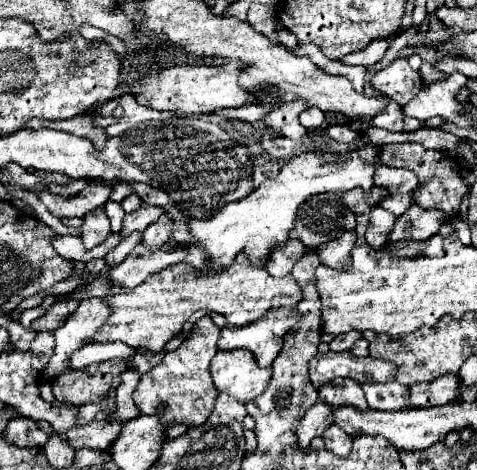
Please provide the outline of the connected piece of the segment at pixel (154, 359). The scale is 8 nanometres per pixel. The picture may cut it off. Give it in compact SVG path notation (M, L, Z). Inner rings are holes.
M137 350L135 352L135 356L133 356L133 360L131 360L131 364L135 366L135 370L137 372L147 372L149 368L153 368L153 364L157 364L159 360L163 358L163 352L159 352L159 354L153 354L153 352L145 352L145 350Z

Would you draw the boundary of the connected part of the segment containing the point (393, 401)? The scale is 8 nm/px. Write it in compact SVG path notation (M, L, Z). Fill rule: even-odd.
M365 382L361 384L365 398L369 402L371 408L375 410L401 410L401 408L409 408L407 396L409 396L409 388L399 384L399 382L385 382L385 384L371 384Z

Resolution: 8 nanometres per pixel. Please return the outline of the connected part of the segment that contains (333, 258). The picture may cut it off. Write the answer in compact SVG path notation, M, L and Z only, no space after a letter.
M345 232L343 236L331 242L309 248L309 252L317 252L317 256L321 256L321 264L329 268L347 268L353 246L355 246L355 232Z

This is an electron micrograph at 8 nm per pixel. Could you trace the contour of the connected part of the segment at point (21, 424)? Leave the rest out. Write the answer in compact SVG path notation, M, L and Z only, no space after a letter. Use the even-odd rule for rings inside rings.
M17 416L17 420L9 420L1 436L17 446L43 446L49 440L49 436L37 426L37 422L27 416Z

